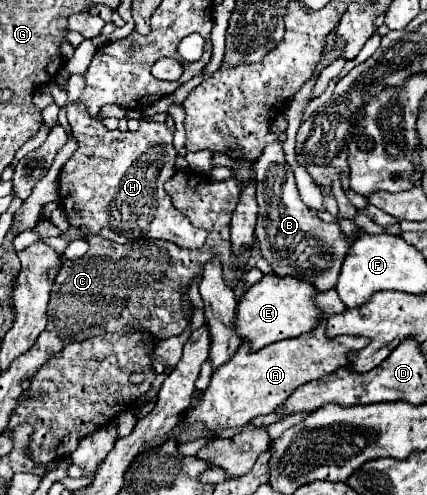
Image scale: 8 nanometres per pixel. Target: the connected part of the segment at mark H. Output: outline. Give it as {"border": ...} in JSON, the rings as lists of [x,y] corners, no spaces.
{"border":[[[74,101],[68,105],[68,123],[80,147],[60,171],[58,197],[64,209],[66,221],[70,223],[68,231],[60,233],[60,237],[64,237],[66,241],[74,241],[74,239],[88,241],[88,237],[92,235],[102,235],[104,239],[110,239],[116,243],[132,243],[136,239],[152,237],[152,239],[172,241],[184,249],[198,249],[204,245],[206,231],[192,227],[190,219],[184,213],[180,213],[176,207],[172,207],[170,195],[164,191],[164,183],[176,173],[174,171],[176,149],[172,145],[172,131],[164,123],[142,121],[140,129],[134,133],[120,131],[120,129],[106,131],[104,123],[100,119],[90,117],[88,107],[84,107],[84,103],[80,101]]]}

